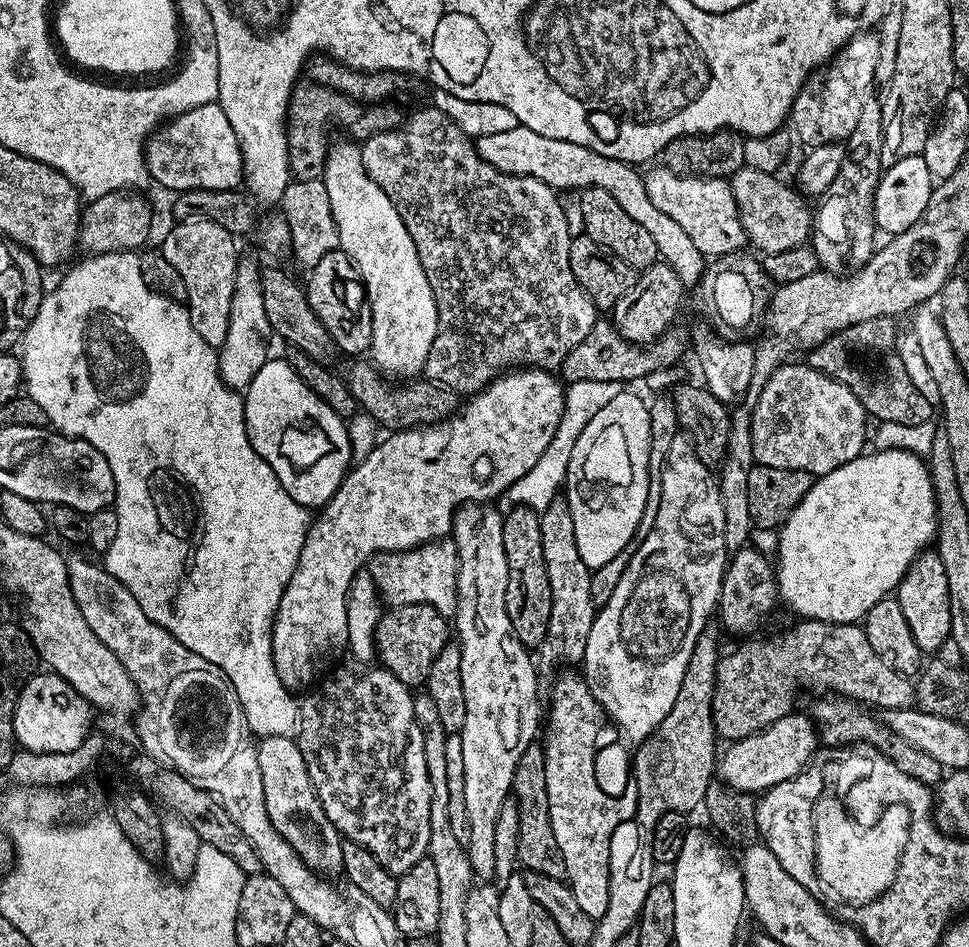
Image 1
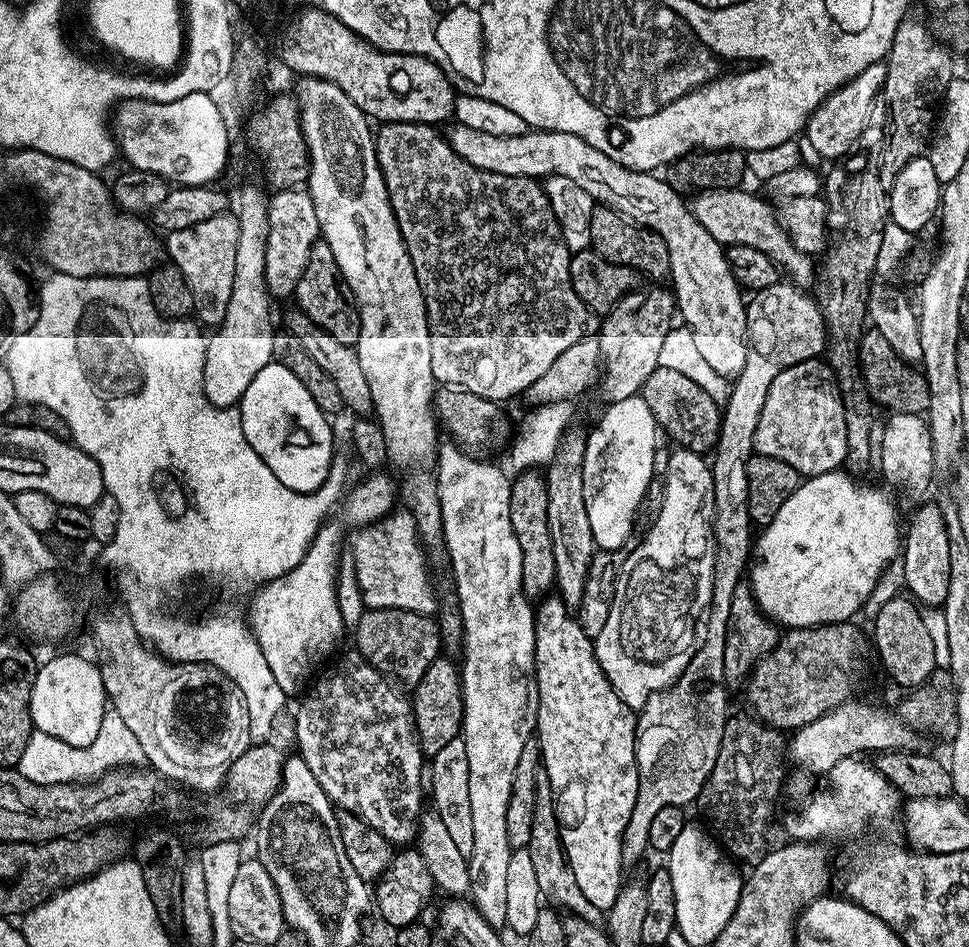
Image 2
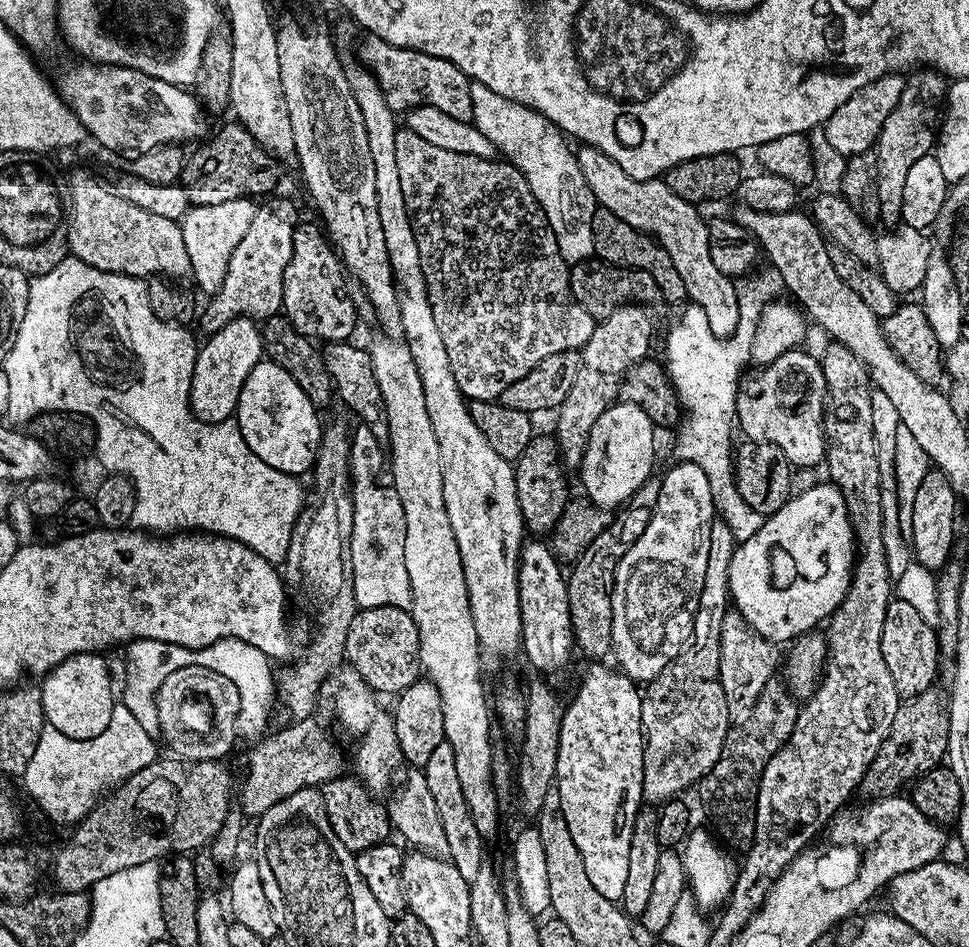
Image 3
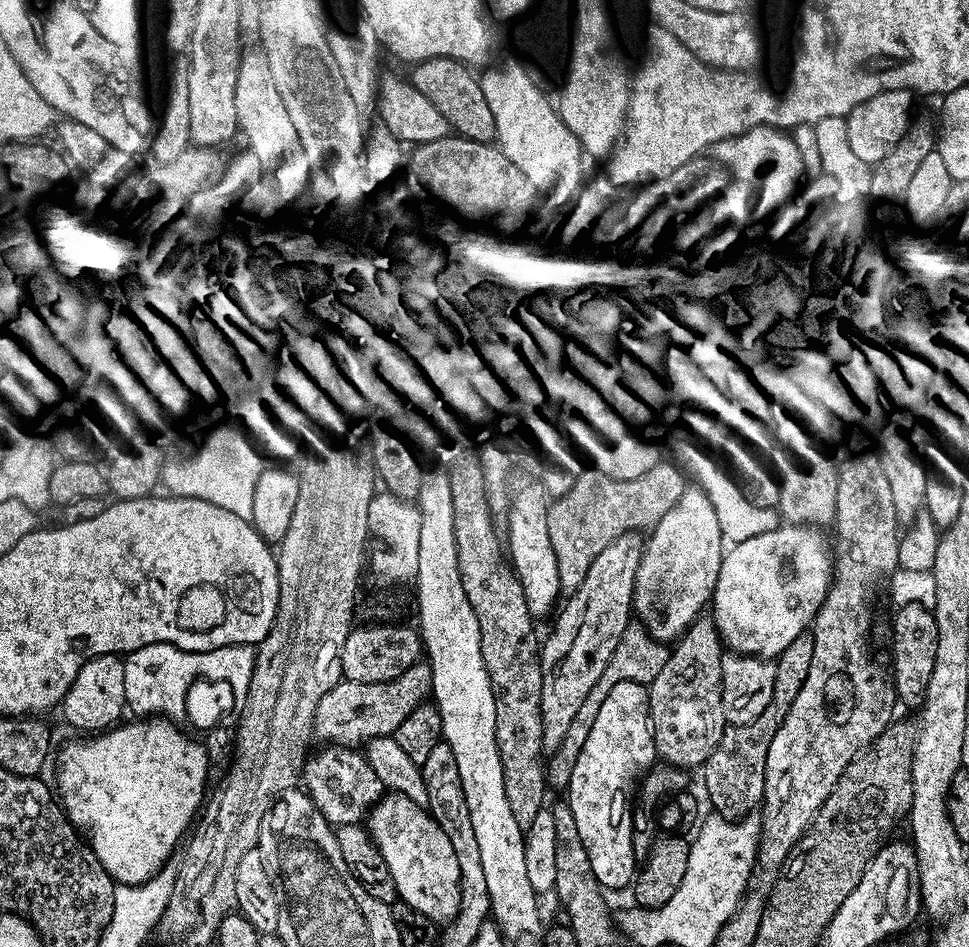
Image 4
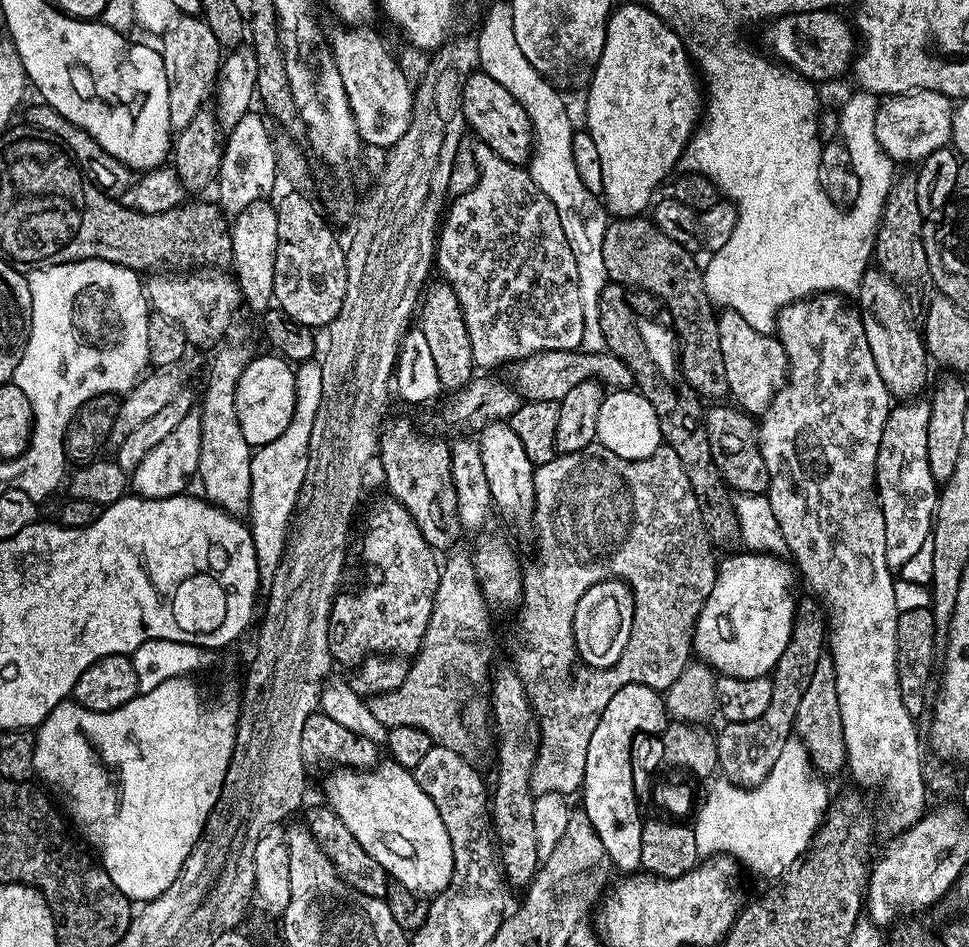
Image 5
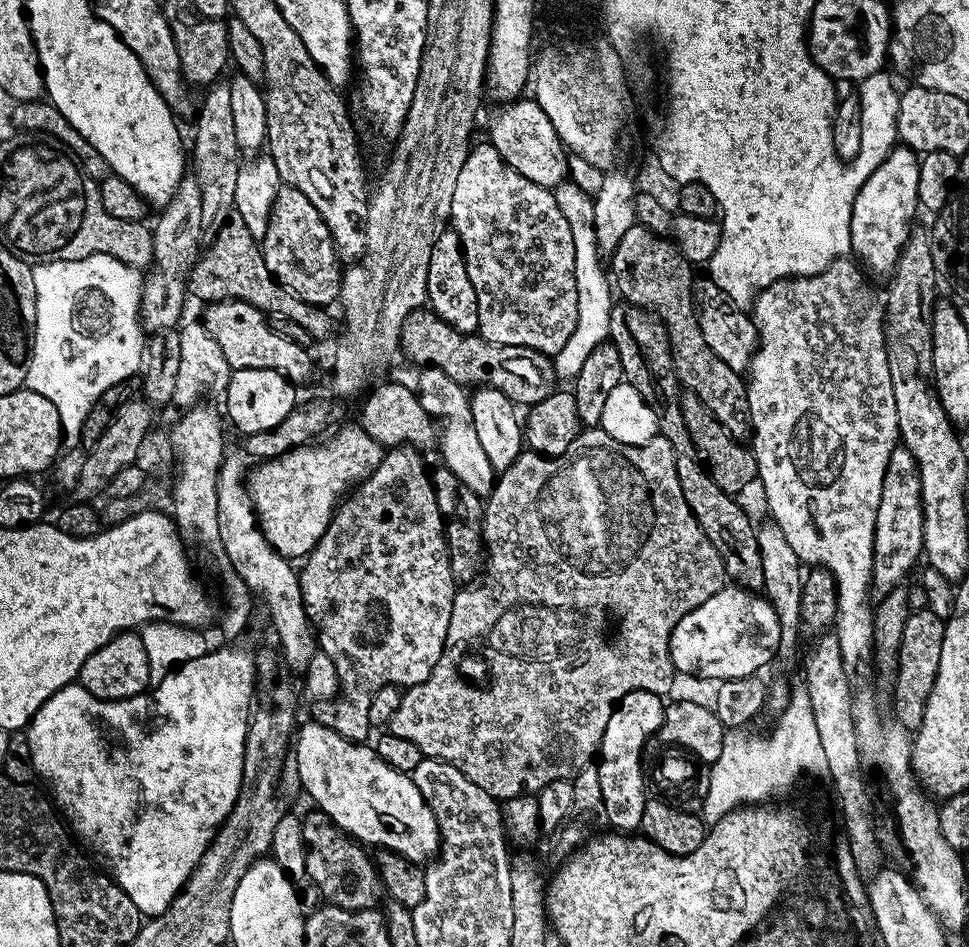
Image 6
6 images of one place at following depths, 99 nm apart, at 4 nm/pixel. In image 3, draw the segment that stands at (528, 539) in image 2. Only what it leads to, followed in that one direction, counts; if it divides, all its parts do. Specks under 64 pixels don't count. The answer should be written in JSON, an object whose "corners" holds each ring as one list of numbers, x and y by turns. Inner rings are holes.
{"corners":[[533,435,532,441,522,450,514,462,516,470,516,493,518,506,524,519,525,529,532,534,551,534,556,531,556,524,562,518,564,508,568,505,568,480,558,445,551,435]]}

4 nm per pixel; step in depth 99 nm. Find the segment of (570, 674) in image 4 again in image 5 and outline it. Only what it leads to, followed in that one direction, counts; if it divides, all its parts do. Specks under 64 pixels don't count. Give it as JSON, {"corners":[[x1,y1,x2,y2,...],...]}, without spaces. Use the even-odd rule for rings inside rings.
{"corners":[[610,579,598,582,578,598,578,606,572,619,572,640,581,665,593,668,609,668,622,658,626,642,630,642,634,598,623,580]]}

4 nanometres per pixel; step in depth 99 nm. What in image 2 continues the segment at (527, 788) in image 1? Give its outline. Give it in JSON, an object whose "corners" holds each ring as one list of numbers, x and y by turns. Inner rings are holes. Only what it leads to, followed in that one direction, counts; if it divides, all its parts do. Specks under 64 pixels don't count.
{"corners":[[541,770,536,775,536,805,534,806,534,826,530,829,530,842,527,847,530,858,534,861,534,875,538,878,541,897,546,898,549,905,560,910,567,910,571,915,581,916,596,922,602,913,586,899,586,894,578,890,578,882,574,882,574,874,564,855,564,844,560,841,560,823,556,821,556,805,548,775]]}

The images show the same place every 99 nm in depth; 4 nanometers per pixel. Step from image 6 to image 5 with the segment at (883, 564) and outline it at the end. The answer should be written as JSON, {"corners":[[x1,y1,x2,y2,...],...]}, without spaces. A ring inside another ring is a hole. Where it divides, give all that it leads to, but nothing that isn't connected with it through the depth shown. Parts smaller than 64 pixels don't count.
{"corners":[[920,398,915,402,897,404,900,405,889,411,882,430,874,489,886,522,886,562,893,570,906,566,906,562,929,543,938,499,938,485,934,474,930,474,930,458,926,450,930,403]]}

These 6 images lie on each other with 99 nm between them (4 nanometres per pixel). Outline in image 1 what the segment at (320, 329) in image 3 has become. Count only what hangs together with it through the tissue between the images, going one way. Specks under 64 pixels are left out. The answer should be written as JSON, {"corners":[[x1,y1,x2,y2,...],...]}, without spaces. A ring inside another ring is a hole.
{"corners":[[337,250,318,258,318,262,307,273,306,291,308,305,314,314,318,314,318,322,326,326,333,345,340,348,348,358,360,358,372,346,372,311,368,301,368,293,364,291,364,283,356,273,356,267,343,250]]}

